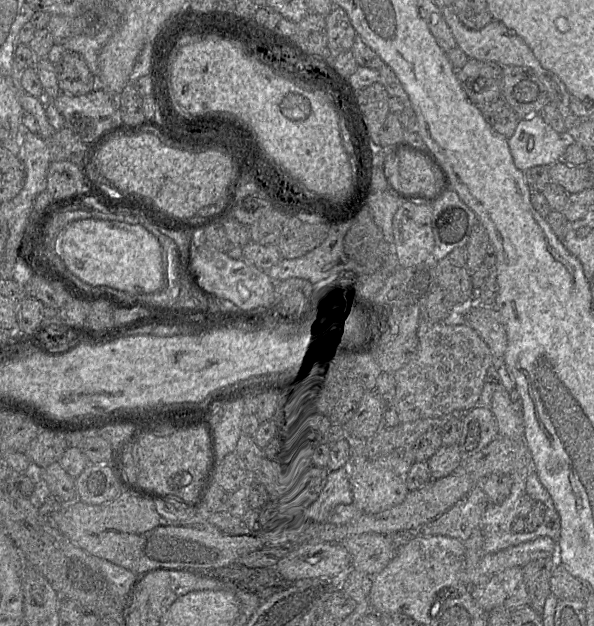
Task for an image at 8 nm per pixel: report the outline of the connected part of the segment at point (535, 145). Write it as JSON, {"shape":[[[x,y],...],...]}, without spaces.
{"shape":[[[541,114],[520,119],[516,130],[508,139],[509,149],[516,167],[522,172],[536,166],[552,166],[560,161],[569,143],[566,135],[554,131],[543,119]]]}

